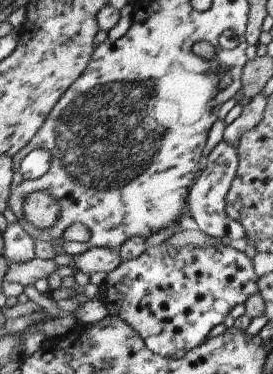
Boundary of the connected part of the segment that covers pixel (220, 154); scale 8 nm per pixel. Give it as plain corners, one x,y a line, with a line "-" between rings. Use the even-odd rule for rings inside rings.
225,139
219,142
207,157
203,173
199,175
198,182
190,193
191,216
197,223
199,229
215,237
223,239
224,242
231,242
234,245
242,245
245,239
246,229
241,227
241,223
233,221
225,207
227,207
226,195
235,179
238,168
238,151
233,145
225,143

